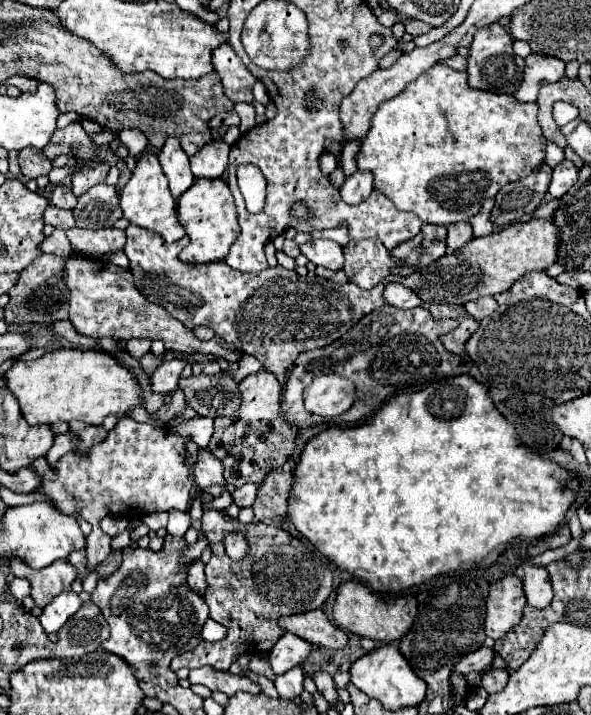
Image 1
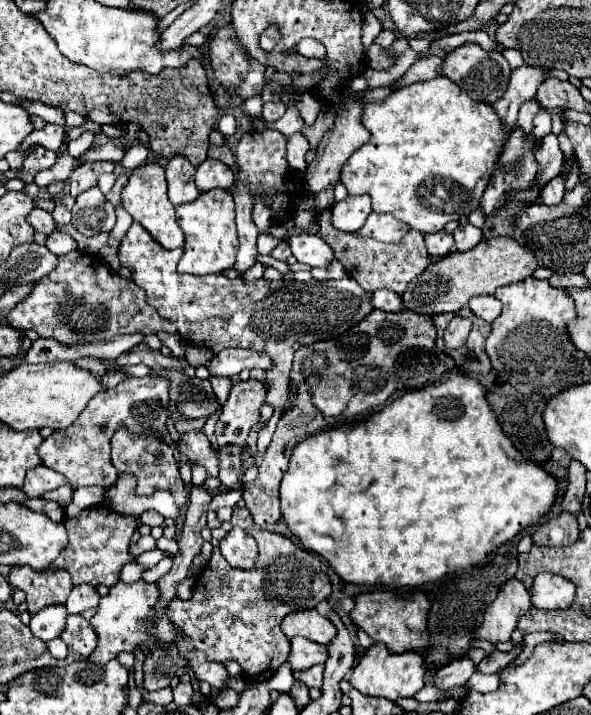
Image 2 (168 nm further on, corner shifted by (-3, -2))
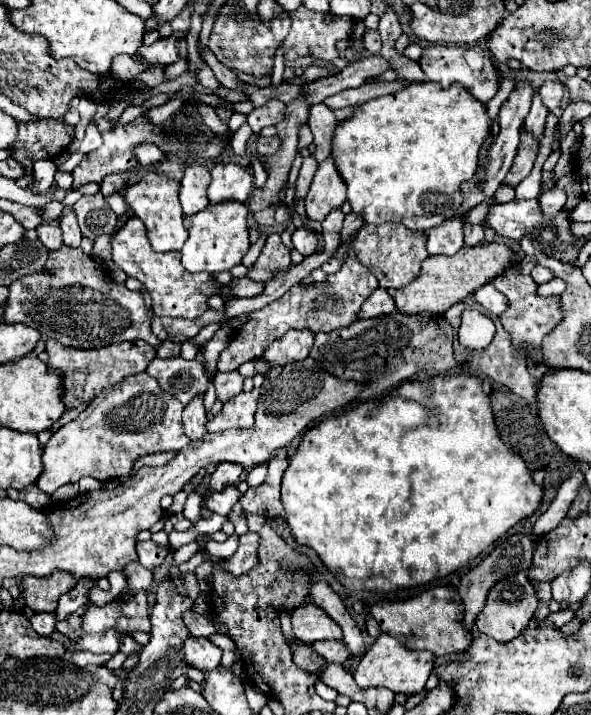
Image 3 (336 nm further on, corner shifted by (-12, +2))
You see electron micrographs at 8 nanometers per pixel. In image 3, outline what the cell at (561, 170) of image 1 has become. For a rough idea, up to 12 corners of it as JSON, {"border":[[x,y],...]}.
{"border":[[558,187],[540,195],[542,213],[552,219],[564,207],[566,193]]}

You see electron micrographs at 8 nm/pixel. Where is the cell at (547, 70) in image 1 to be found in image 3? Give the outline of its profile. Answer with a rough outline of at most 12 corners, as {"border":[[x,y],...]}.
{"border":[[520,81],[498,113],[498,139],[488,153],[484,183],[464,185],[456,215],[492,197],[510,171],[520,127],[534,97]]}

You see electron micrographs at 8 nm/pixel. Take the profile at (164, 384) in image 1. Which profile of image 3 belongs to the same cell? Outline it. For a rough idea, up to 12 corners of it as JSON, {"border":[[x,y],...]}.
{"border":[[148,373],[102,389],[46,443],[36,485],[180,451],[184,405]]}

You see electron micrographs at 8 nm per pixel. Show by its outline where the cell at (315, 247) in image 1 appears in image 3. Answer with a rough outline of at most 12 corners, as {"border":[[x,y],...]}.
{"border":[[300,227],[292,233],[292,245],[304,257],[320,249],[314,231]]}

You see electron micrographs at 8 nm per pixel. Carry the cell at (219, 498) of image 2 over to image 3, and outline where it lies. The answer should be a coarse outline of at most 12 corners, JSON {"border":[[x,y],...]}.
{"border":[[236,485],[204,501],[212,513],[228,515],[242,493]]}

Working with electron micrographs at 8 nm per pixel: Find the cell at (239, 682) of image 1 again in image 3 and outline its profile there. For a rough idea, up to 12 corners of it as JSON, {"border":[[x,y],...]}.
{"border":[[188,637],[184,655],[202,671],[220,665],[222,649],[210,639]]}

